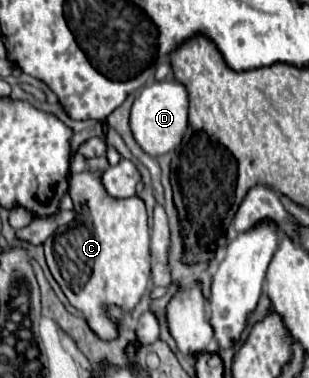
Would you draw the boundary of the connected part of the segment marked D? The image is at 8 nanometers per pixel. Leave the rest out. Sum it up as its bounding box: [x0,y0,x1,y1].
[131,81,187,157]

